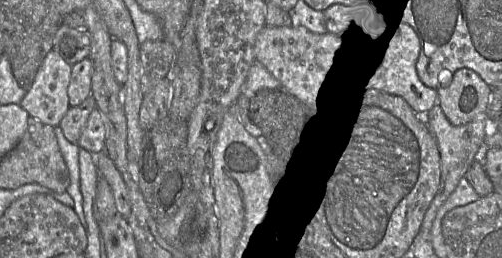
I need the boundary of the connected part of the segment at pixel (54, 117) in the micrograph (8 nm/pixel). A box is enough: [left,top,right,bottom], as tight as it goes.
[20,51,72,127]

